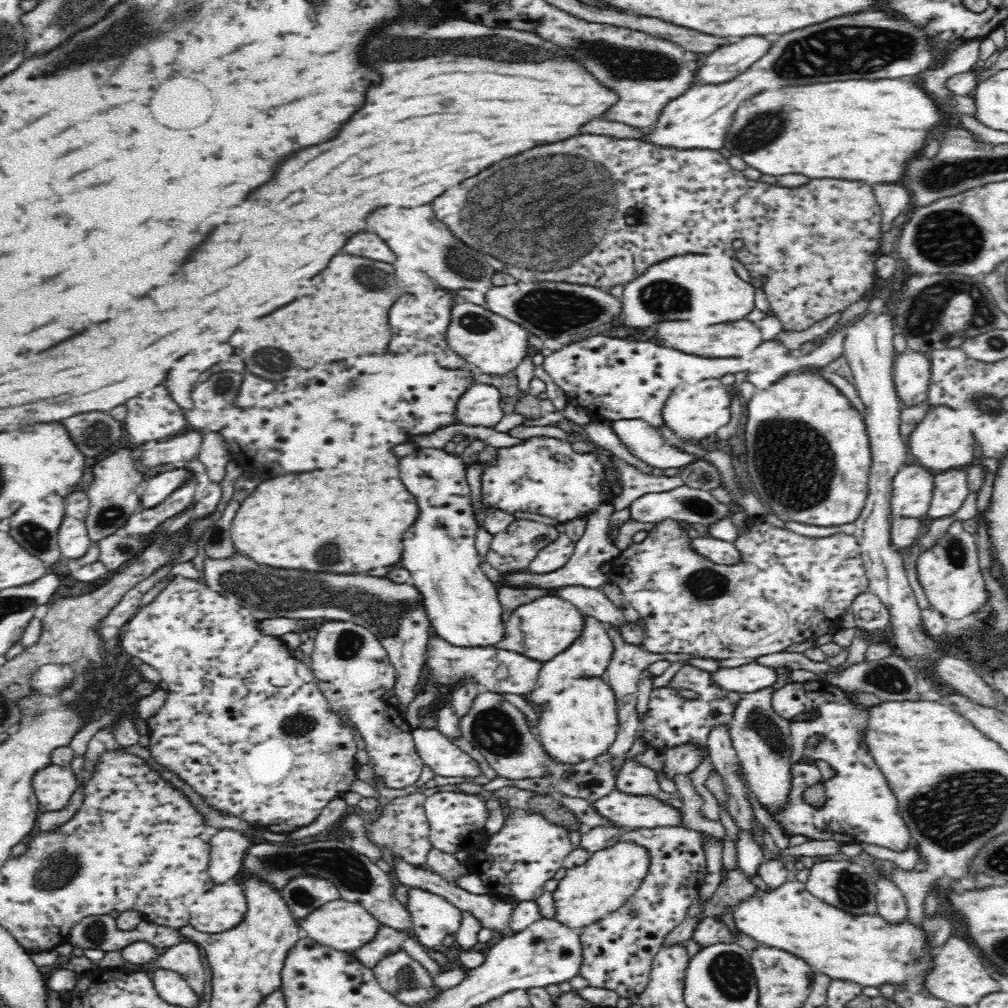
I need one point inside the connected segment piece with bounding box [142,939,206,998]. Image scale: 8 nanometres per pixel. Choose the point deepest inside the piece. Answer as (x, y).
(185, 958)

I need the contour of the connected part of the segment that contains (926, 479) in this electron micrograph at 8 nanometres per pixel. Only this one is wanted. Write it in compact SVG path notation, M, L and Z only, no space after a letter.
M904 464L892 477L890 520L924 517L932 500L933 478L924 466Z

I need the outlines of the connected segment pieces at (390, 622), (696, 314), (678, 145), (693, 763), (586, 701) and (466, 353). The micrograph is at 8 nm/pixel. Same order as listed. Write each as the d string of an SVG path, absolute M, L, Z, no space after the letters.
M234 552L227 557L206 556L202 580L228 600L251 609L258 620L292 618L297 620L347 620L368 628L378 637L394 665L397 678L392 694L400 706L408 708L415 691L420 670L424 666L424 651L433 635L433 624L422 593L416 585L394 582L390 578L368 576L366 573L304 572L288 568L272 568L256 564L252 558Z
M682 253L648 265L622 292L626 326L650 329L659 320L696 320L711 325L742 320L755 308L755 288L736 274L730 259L708 253Z
M858 12L848 16L838 16L826 20L822 24L812 24L808 28L788 32L780 36L778 42L770 46L770 50L752 64L744 74L736 76L724 84L693 84L688 90L669 100L657 114L655 123L644 130L641 140L662 149L676 151L719 151L723 148L725 134L732 122L733 114L742 98L752 96L752 92L762 92L768 86L784 86L784 84L816 84L828 80L876 80L876 78L902 78L910 74L918 74L933 64L934 52L928 50L928 32L914 28L906 19L894 20L882 12Z
M691 744L678 746L674 750L666 749L664 751L664 770L655 772L657 779L668 778L674 780L678 774L688 774L692 772L702 762L706 754L705 750L695 750Z
M604 676L580 677L571 681L572 686L564 687L548 702L542 705L542 714L536 724L536 732L546 752L559 763L577 763L594 758L606 752L613 744L620 724L616 693Z
M468 301L458 302L452 305L449 324L445 332L448 346L466 363L478 366L484 374L490 376L507 376L532 351L528 342L530 332L526 328L485 306L476 306Z

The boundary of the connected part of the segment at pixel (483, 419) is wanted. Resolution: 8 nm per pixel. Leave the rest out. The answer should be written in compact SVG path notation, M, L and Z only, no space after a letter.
M474 383L456 407L458 421L469 427L494 428L504 416L500 402L502 396L496 386Z

